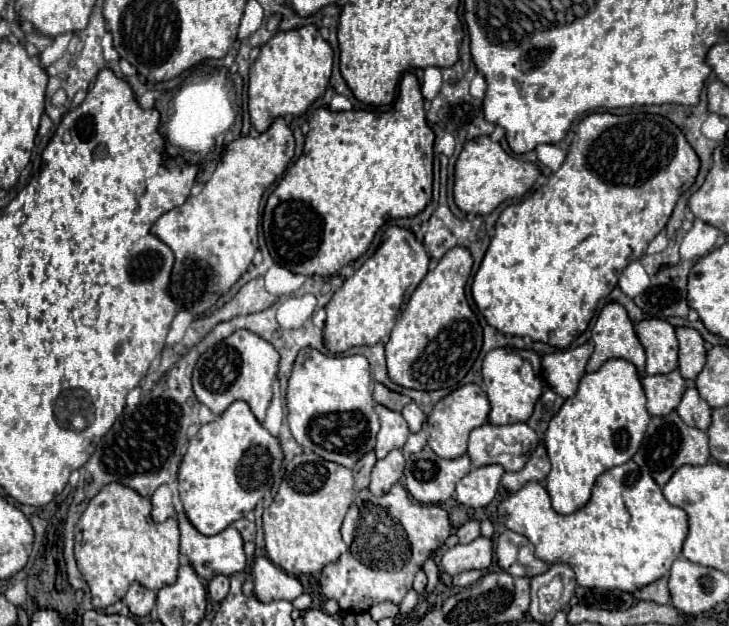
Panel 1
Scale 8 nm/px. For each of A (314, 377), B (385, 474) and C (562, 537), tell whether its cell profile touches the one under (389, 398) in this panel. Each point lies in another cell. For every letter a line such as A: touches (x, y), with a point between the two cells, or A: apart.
A: touches (372, 392)
B: apart
C: apart

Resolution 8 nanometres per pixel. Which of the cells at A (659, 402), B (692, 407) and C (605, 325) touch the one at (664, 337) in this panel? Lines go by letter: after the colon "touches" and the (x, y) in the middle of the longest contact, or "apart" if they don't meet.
A: touches (661, 373)
B: apart
C: touches (642, 346)

